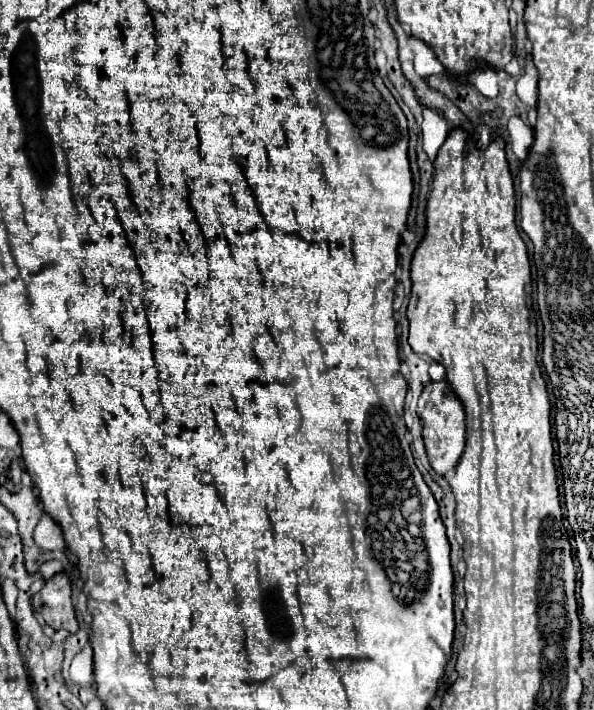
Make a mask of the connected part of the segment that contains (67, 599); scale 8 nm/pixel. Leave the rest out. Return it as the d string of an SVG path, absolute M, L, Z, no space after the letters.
M61 572L45 582L45 586L31 598L33 610L55 630L69 630L71 634L79 630L75 610L71 604L71 578Z

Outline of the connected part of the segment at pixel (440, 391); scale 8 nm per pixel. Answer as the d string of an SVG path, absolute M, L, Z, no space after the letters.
M429 382L419 398L417 414L423 426L423 440L425 450L431 468L437 474L447 474L453 470L461 458L461 452L465 448L465 412L459 398L453 396L453 390L449 390L447 382Z

